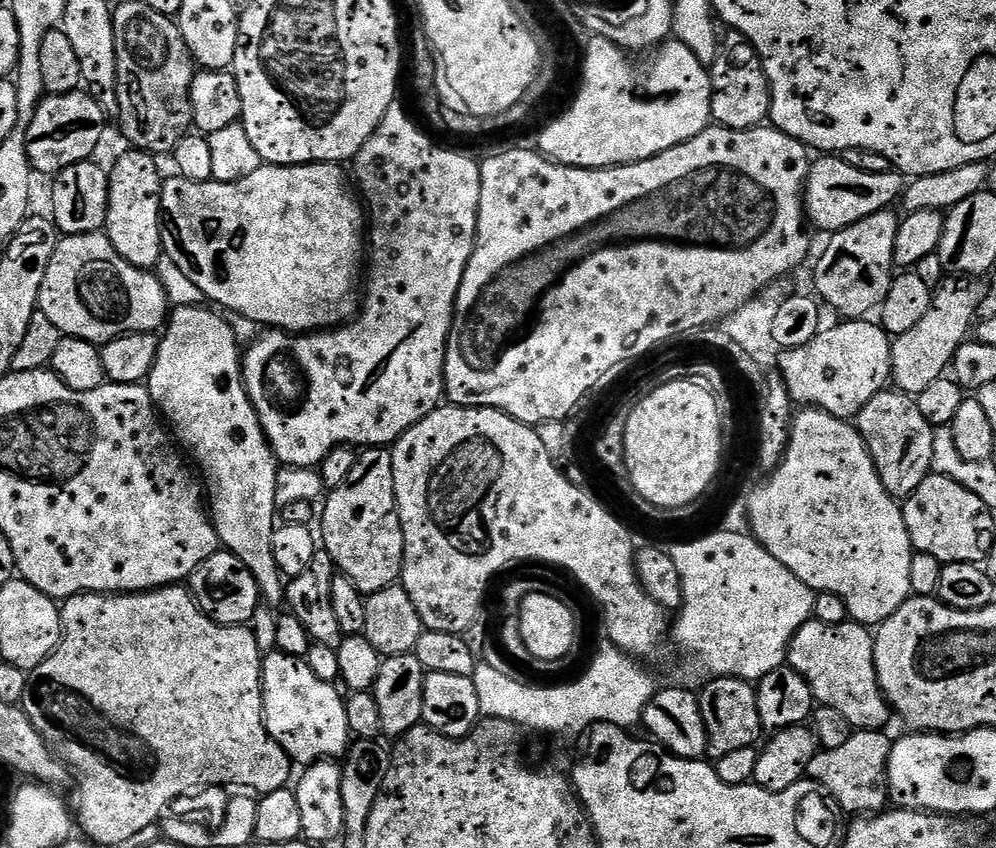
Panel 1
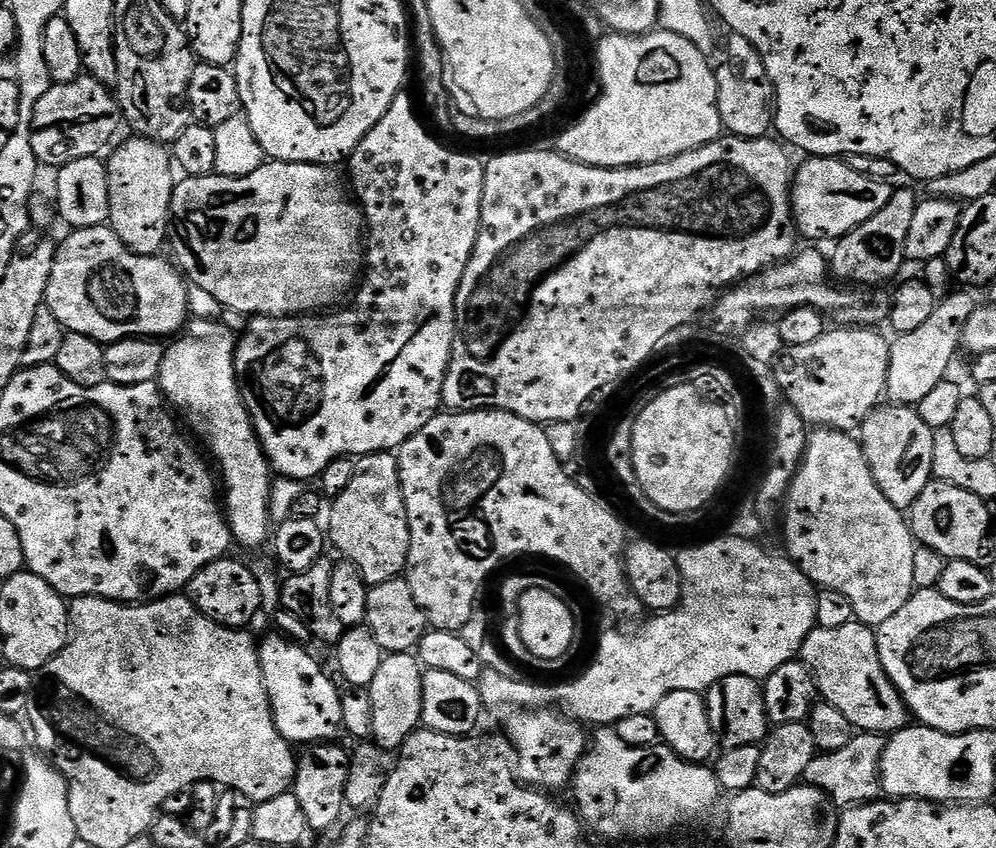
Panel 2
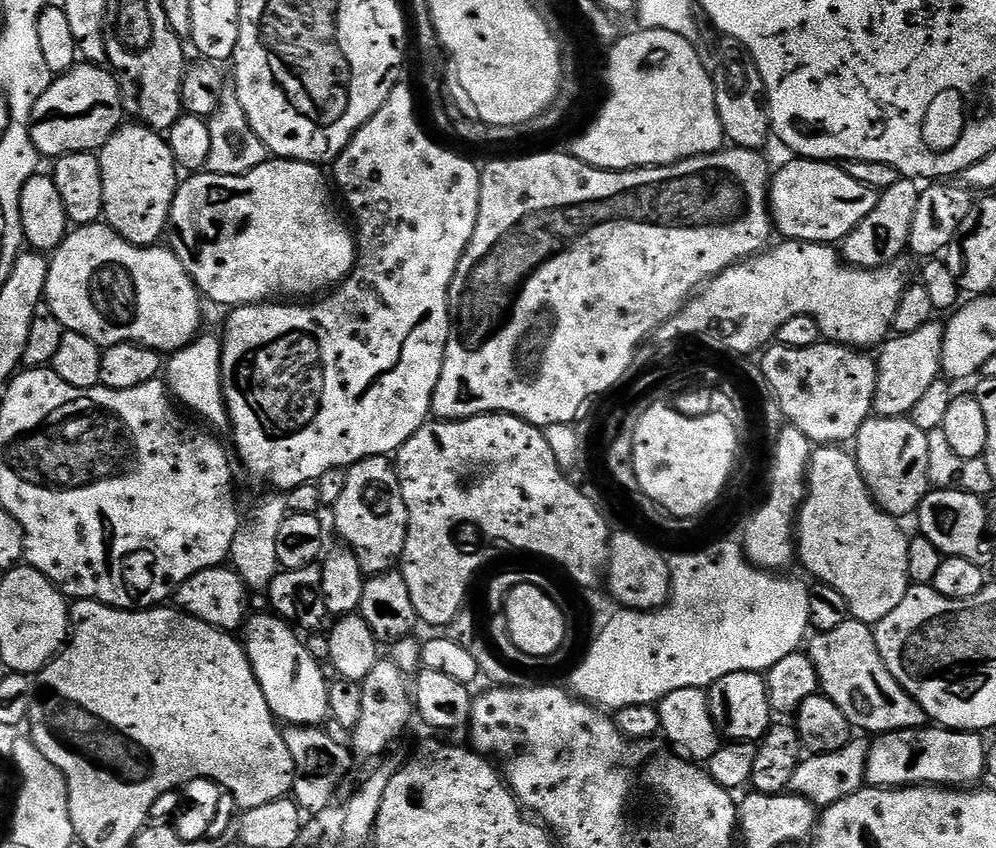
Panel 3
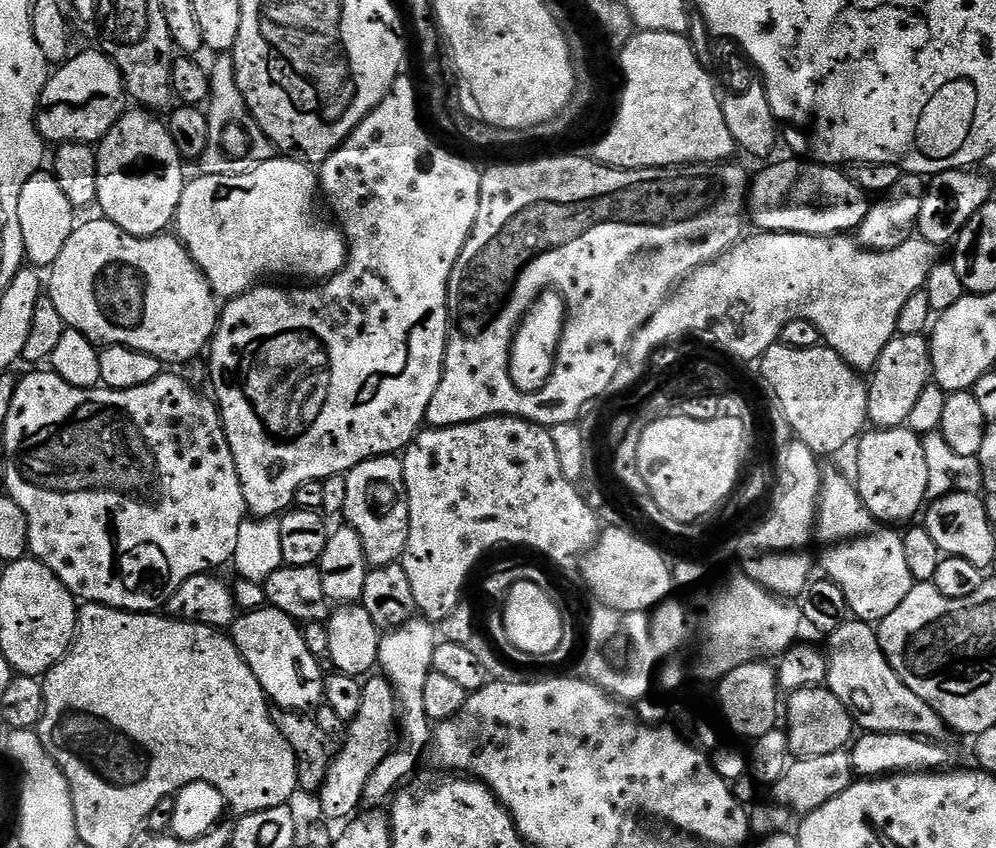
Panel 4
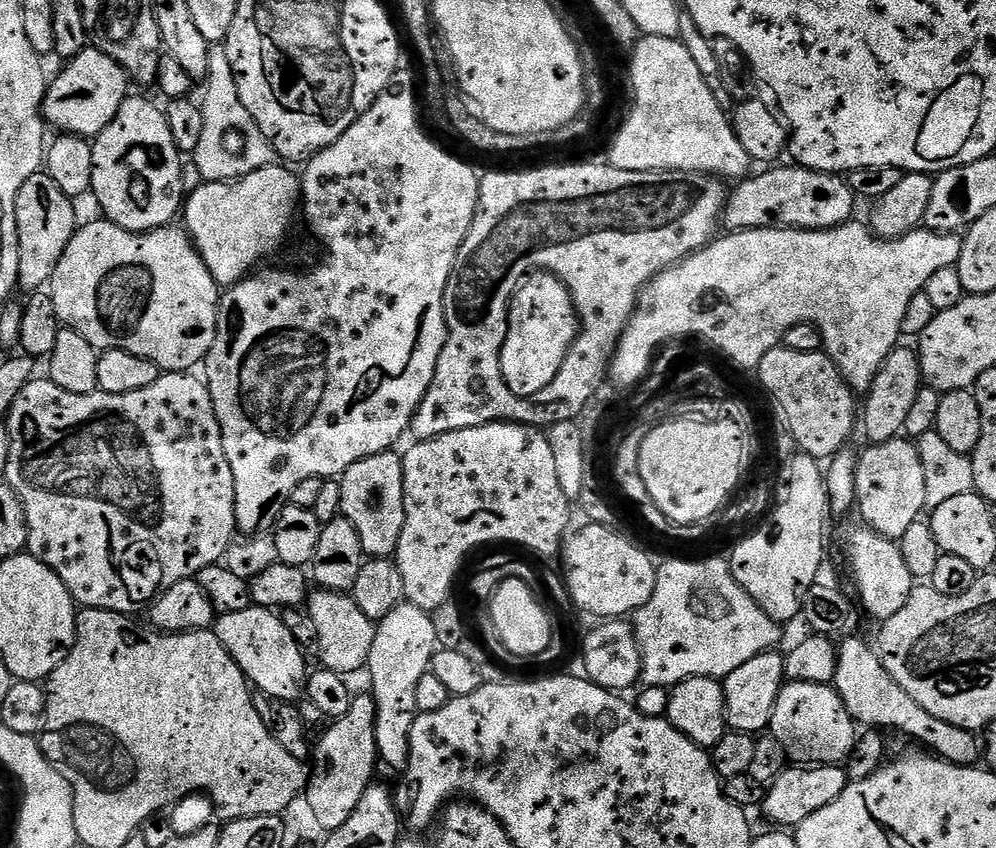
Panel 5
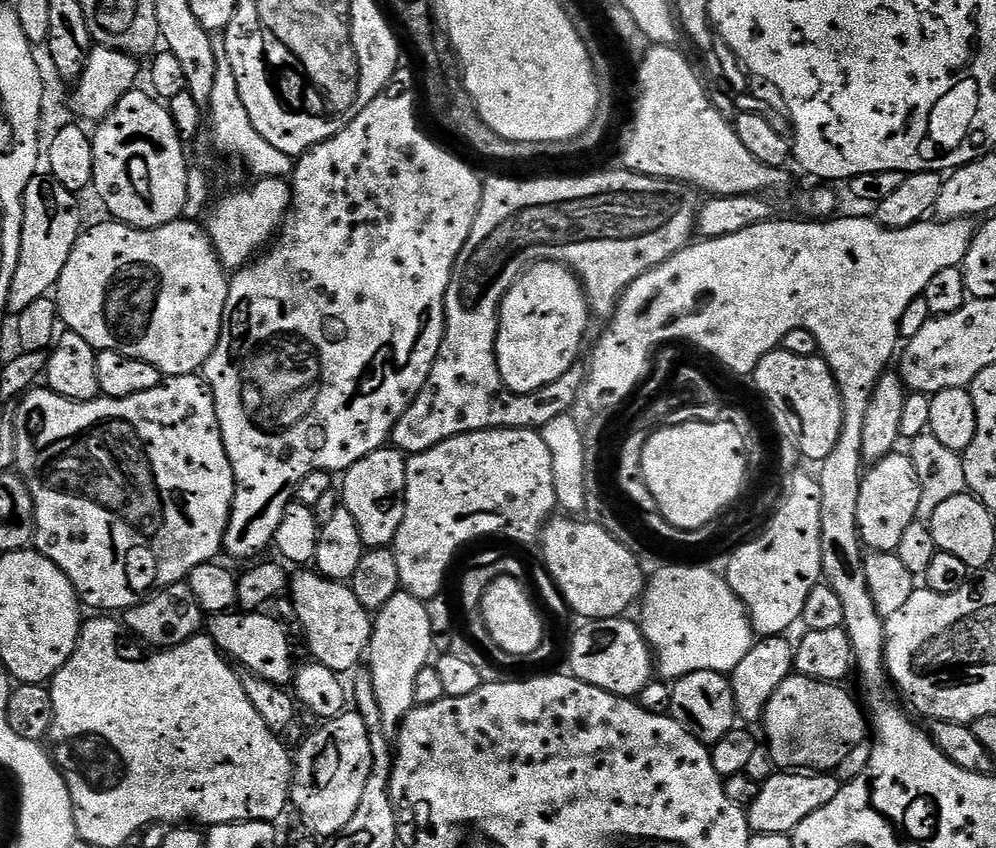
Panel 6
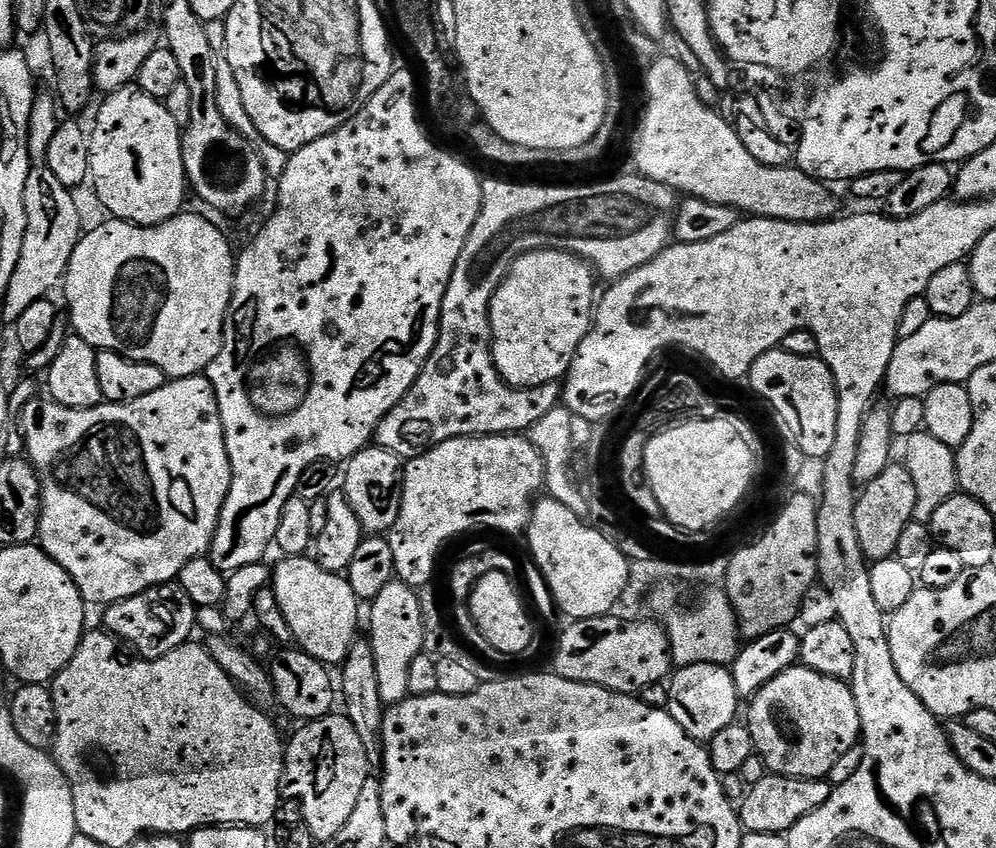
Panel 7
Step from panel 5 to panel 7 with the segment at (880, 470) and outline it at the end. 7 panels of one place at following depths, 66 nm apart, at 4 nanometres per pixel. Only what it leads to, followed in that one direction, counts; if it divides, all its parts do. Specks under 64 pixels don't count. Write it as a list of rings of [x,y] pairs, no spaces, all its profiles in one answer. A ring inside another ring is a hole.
[[[903,463],[889,464],[874,482],[863,485],[856,498],[854,526],[858,530],[858,542],[869,561],[890,560],[895,557],[898,537],[908,524],[913,523],[916,515],[916,491],[914,478],[910,478]]]

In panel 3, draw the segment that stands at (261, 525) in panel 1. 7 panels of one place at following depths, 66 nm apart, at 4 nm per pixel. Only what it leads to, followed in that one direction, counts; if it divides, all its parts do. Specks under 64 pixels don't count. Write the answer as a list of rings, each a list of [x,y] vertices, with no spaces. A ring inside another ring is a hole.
[[[197,335],[196,339],[190,341],[185,348],[180,348],[167,357],[166,383],[171,395],[185,409],[188,407],[190,411],[197,412],[201,416],[199,419],[205,425],[213,424],[213,426],[208,425],[213,429],[227,429],[230,421],[228,419],[228,404],[224,400],[224,383],[222,382],[222,370],[220,369],[220,345],[222,340],[219,335],[204,335]]]

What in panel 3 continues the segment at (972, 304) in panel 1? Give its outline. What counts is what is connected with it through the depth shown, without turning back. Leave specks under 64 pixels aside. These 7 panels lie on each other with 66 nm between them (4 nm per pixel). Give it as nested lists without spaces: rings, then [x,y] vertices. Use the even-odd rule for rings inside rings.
[[[933,322],[918,326],[913,332],[901,332],[885,339],[879,349],[876,366],[876,393],[872,403],[876,416],[907,417],[922,394],[934,381],[941,379],[940,355],[944,341],[944,324]]]

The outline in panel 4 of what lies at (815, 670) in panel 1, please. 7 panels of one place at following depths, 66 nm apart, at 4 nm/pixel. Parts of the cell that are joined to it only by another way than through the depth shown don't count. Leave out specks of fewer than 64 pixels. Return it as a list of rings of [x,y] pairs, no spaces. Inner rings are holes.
[[[851,619],[846,626],[842,626],[842,630],[831,633],[827,637],[826,655],[828,657],[828,683],[826,685],[828,691],[834,694],[834,698],[838,698],[838,702],[842,702],[842,706],[846,706],[846,710],[852,716],[852,723],[857,729],[864,732],[881,732],[882,734],[906,734],[907,736],[919,736],[921,740],[929,742],[944,742],[947,736],[950,736],[948,724],[941,718],[937,712],[932,709],[926,702],[922,702],[922,698],[918,698],[918,694],[914,694],[914,690],[910,690],[906,686],[906,682],[902,682],[902,678],[898,678],[898,674],[894,674],[894,670],[890,666],[890,662],[884,657],[884,651],[880,648],[880,638],[877,629],[870,624],[863,624],[861,620]]]

